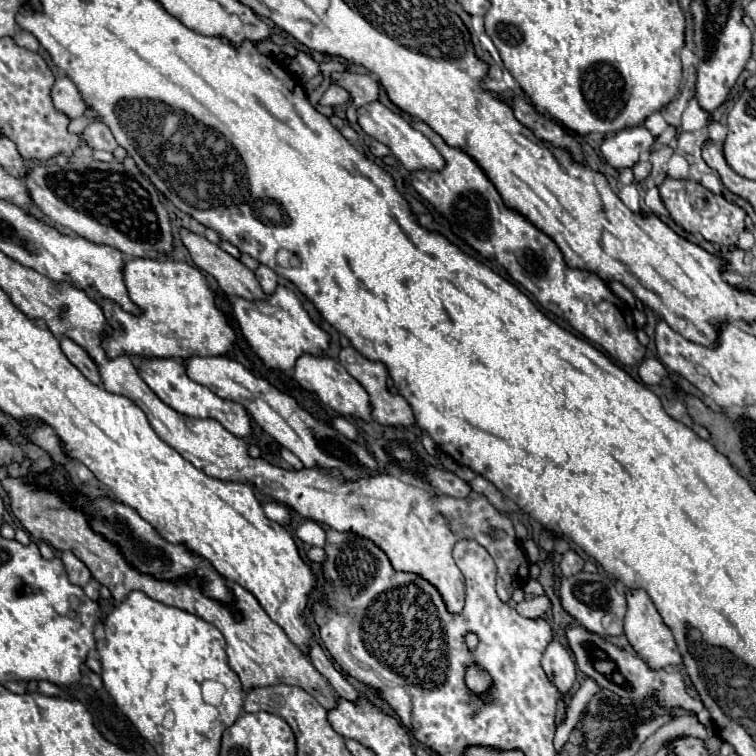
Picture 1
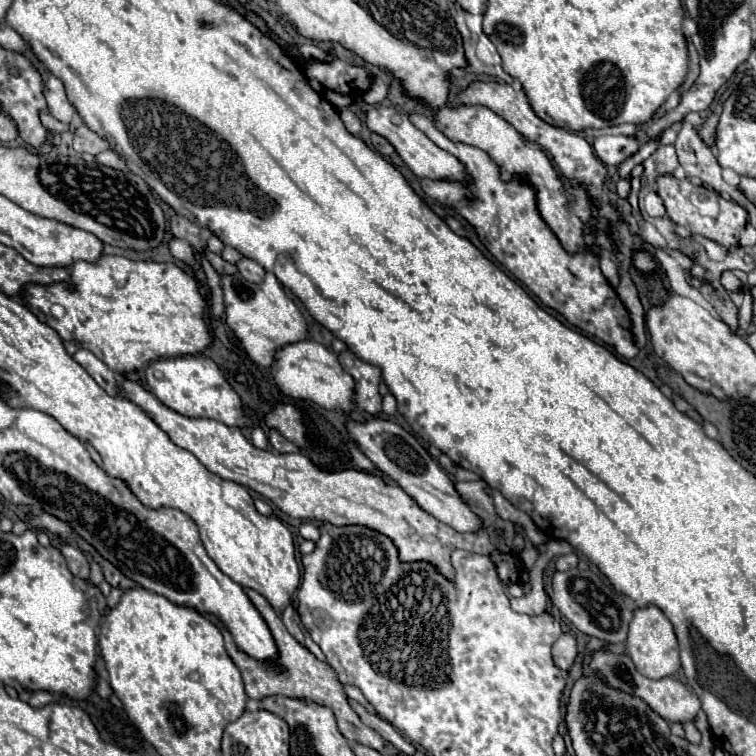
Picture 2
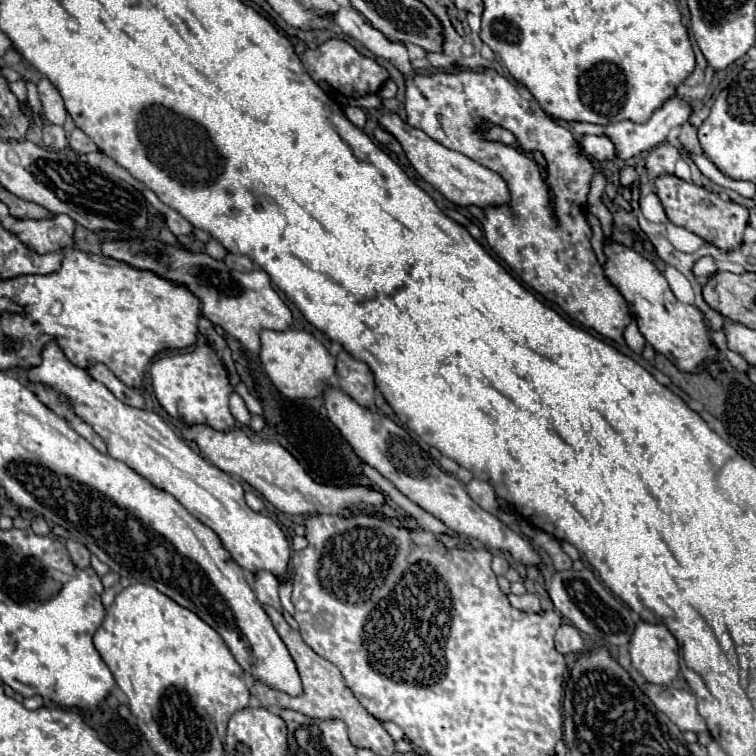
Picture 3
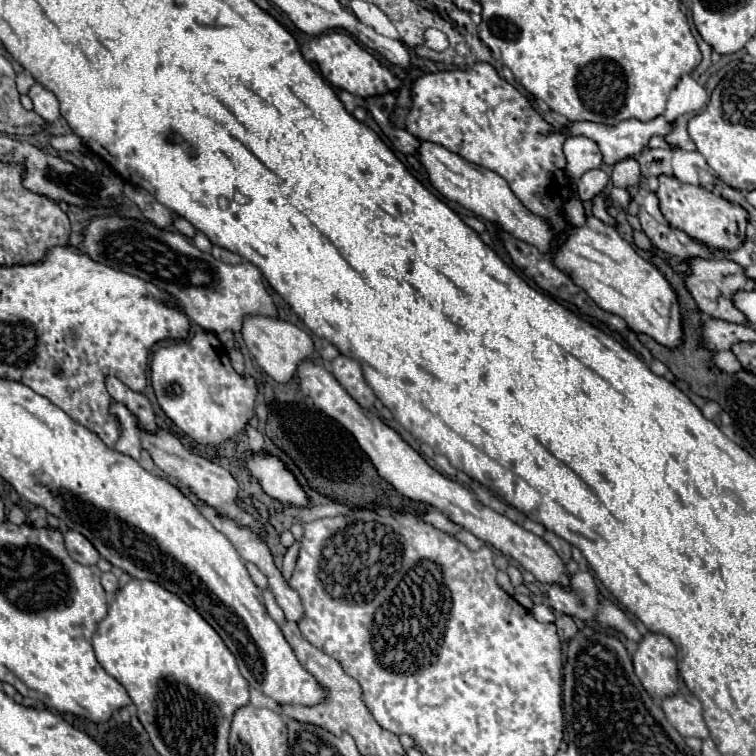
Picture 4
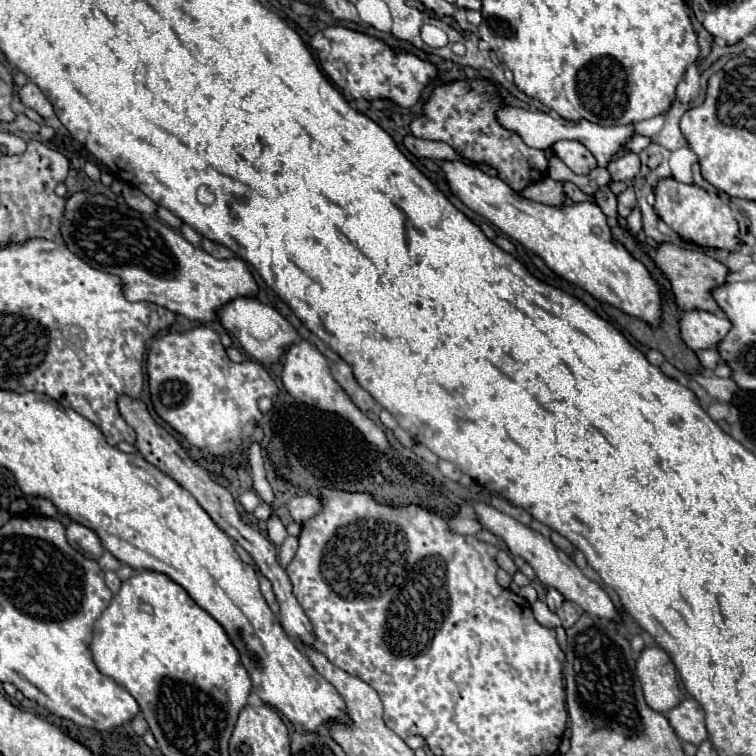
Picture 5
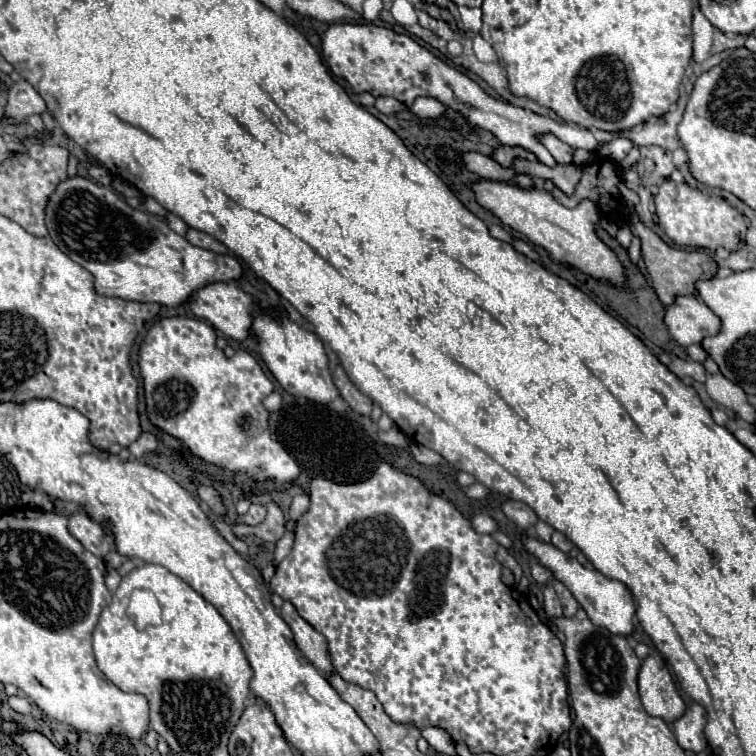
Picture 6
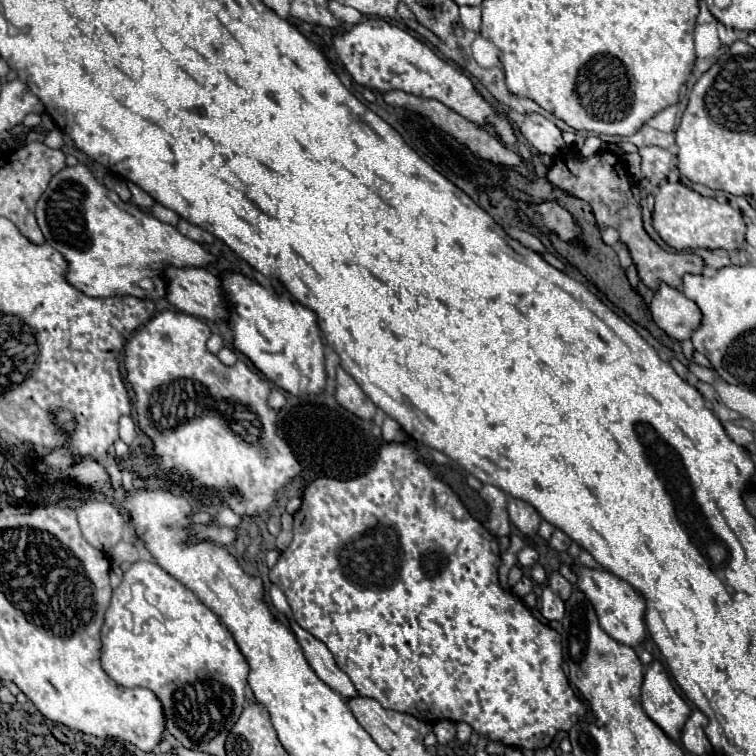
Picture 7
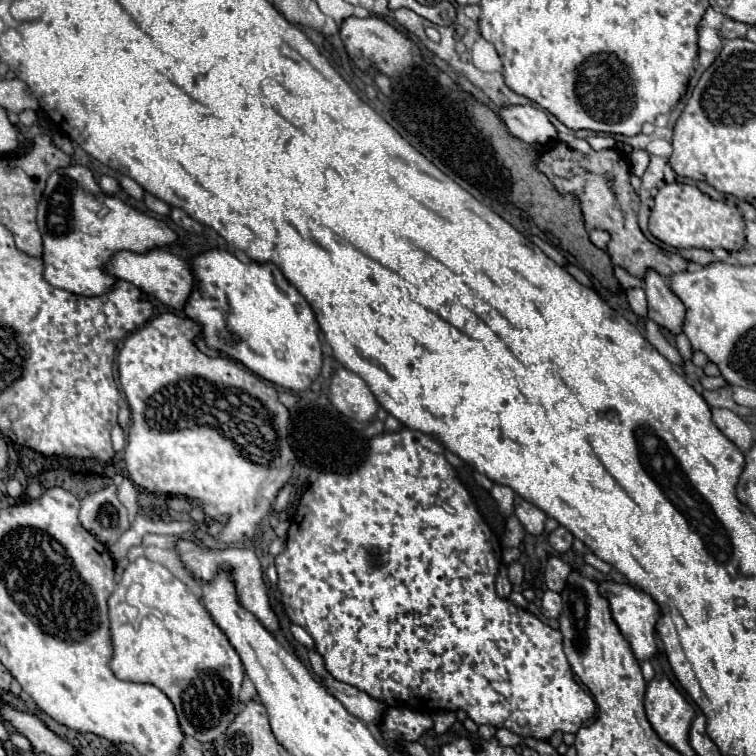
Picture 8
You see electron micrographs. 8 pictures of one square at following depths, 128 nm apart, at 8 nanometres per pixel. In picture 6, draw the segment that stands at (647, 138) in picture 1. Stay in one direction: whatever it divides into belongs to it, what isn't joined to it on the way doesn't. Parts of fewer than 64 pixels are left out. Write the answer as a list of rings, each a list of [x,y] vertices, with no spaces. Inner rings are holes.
[[[544,134],[540,140],[542,140],[542,144],[546,146],[546,150],[554,156],[554,160],[556,160],[558,164],[572,164],[572,160],[574,160],[574,148],[572,148],[572,146],[560,142],[560,140],[558,140],[556,136],[552,136],[552,134]]]

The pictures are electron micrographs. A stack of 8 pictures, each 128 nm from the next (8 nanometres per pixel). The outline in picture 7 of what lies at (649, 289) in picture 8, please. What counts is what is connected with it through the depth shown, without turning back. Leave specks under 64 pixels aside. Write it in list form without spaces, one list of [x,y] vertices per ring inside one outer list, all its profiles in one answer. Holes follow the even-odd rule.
[[[660,284],[660,290],[650,302],[650,312],[658,328],[678,342],[690,340],[694,330],[698,330],[702,324],[700,308],[680,290],[670,288],[668,284]]]

